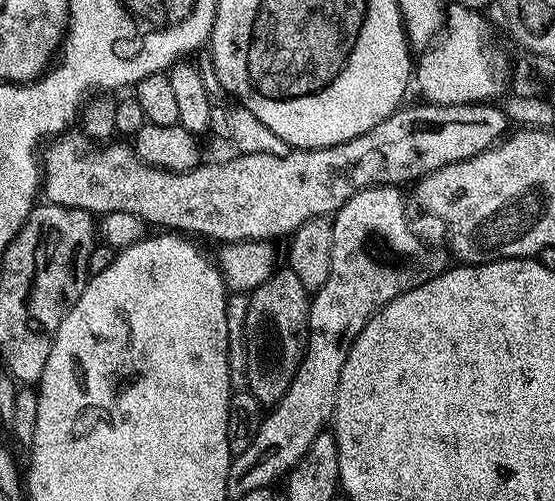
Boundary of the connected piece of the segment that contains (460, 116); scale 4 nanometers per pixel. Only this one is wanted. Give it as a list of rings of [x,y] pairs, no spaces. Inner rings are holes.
[[[411,103],[405,104],[403,107],[396,110],[396,112],[391,113],[389,117],[385,119],[382,123],[378,123],[378,127],[374,127],[370,131],[366,131],[366,135],[358,135],[354,139],[350,139],[346,143],[338,143],[337,145],[331,145],[328,149],[292,149],[286,155],[250,155],[249,153],[241,153],[239,155],[233,156],[233,161],[224,161],[221,165],[207,165],[207,163],[201,163],[196,166],[196,168],[191,169],[190,171],[186,171],[185,173],[171,173],[170,171],[166,171],[165,169],[155,169],[154,167],[150,167],[149,165],[143,165],[141,161],[138,159],[138,155],[136,154],[135,148],[129,147],[128,149],[124,145],[116,145],[117,143],[110,143],[107,144],[105,147],[101,147],[97,142],[91,141],[89,137],[84,136],[83,132],[75,131],[76,133],[72,133],[73,131],[67,132],[60,140],[57,140],[54,144],[56,144],[48,153],[48,159],[45,158],[44,161],[44,169],[45,169],[45,177],[44,182],[42,185],[42,193],[51,204],[53,205],[65,205],[66,207],[70,207],[71,209],[85,209],[88,213],[93,215],[103,215],[105,213],[113,213],[114,211],[130,211],[130,215],[138,215],[141,217],[143,221],[145,221],[149,226],[152,225],[160,225],[156,227],[163,227],[165,230],[168,231],[175,231],[177,233],[182,233],[185,235],[197,235],[196,233],[201,233],[204,237],[213,237],[214,240],[220,241],[219,243],[235,243],[237,241],[258,241],[261,243],[268,243],[268,240],[271,237],[284,237],[287,238],[289,235],[295,233],[298,227],[302,227],[302,223],[306,223],[310,219],[314,219],[315,217],[328,217],[329,215],[335,214],[336,210],[340,209],[342,206],[345,205],[347,201],[349,201],[354,194],[358,191],[362,191],[363,189],[367,189],[374,185],[395,185],[397,187],[403,186],[403,181],[412,181],[412,183],[419,182],[420,178],[427,177],[428,174],[433,173],[434,171],[438,171],[442,167],[446,167],[452,163],[458,163],[459,161],[465,161],[466,159],[470,159],[478,155],[479,153],[484,153],[486,150],[491,149],[494,145],[497,144],[509,132],[507,131],[510,128],[510,122],[508,120],[507,114],[504,113],[503,108],[499,104],[496,103],[481,103],[479,105],[429,105],[427,103],[419,103],[420,105],[411,105]]]

